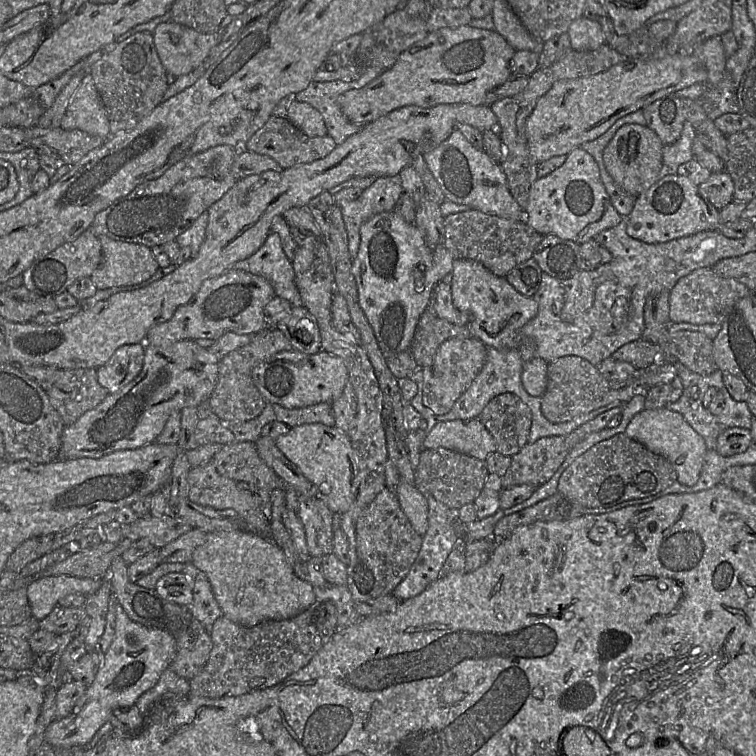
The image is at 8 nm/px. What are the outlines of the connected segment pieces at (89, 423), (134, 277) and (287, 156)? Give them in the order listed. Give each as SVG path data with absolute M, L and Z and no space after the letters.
M183 340L167 347L143 341L144 365L140 374L74 423L65 426L61 436L62 458L99 458L117 450L137 449L151 444L163 431L174 411L200 407L206 403L218 381L220 359L196 341Z
M101 235L102 261L90 276L98 290L140 284L160 268L151 248Z
M271 115L264 126L250 138L241 149L269 156L274 159L282 169L287 169L298 164L312 163L325 158L336 146L334 139L329 135L310 138L296 128L287 118Z

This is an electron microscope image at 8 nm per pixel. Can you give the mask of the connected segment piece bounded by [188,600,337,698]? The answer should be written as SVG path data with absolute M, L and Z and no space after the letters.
M315 600L297 616L285 620L264 621L253 627L244 627L226 618L219 617L211 630L212 650L204 668L190 680L188 696L223 698L240 696L259 689L276 685L290 674L304 667L328 642L337 630L337 612L330 601Z

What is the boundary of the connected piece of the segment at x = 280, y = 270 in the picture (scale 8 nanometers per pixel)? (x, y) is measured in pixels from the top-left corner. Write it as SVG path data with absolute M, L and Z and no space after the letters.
M271 232L256 253L244 260L236 262L232 268L266 278L272 284L275 295L289 301L292 306L302 306L302 299L295 284L293 264L285 254L278 234Z

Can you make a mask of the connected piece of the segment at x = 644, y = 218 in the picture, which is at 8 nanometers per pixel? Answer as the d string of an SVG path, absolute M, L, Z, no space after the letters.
M677 174L665 176L638 196L627 219L627 234L633 239L648 244L663 243L703 231L718 231L728 238L740 239L755 227L755 220L741 218L722 223L719 210L699 186L687 177Z

